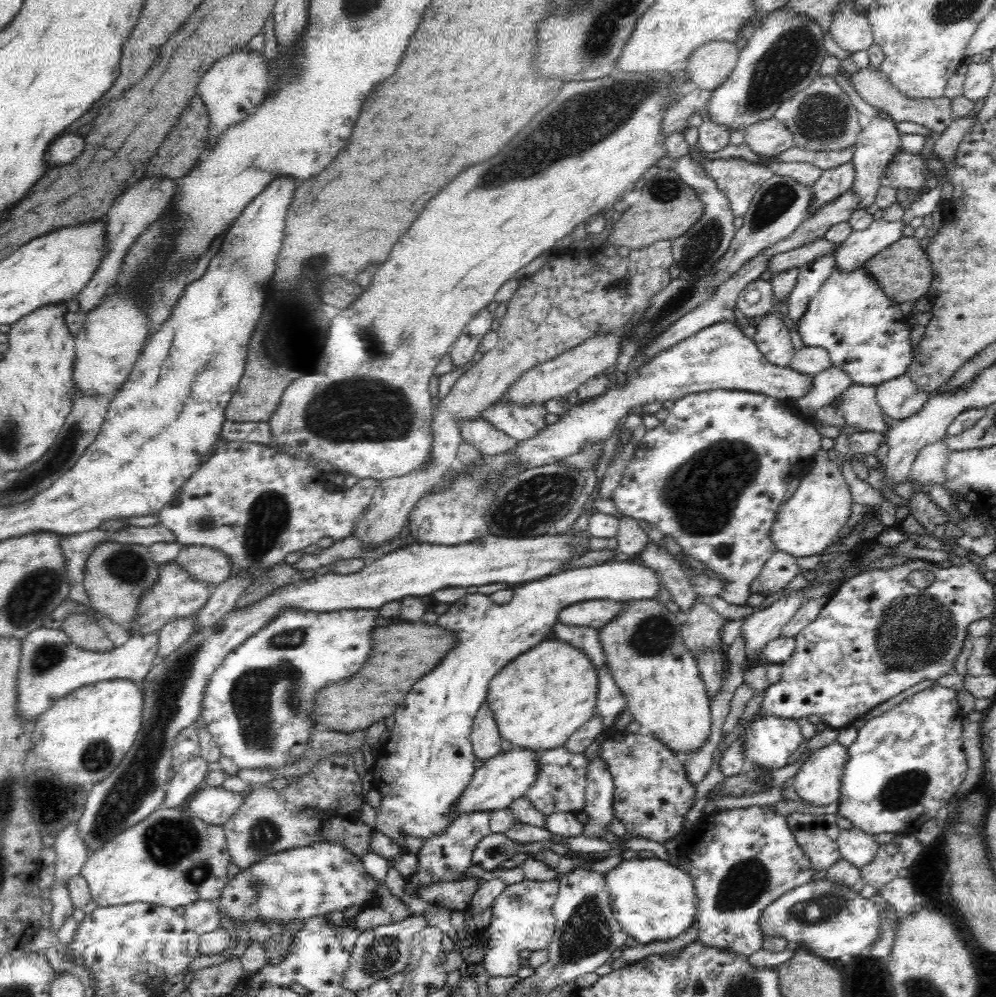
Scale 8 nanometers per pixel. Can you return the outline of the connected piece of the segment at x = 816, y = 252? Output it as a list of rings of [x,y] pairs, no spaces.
[[[822,238],[812,241],[807,245],[774,254],[774,256],[766,262],[764,272],[766,272],[766,274],[770,274],[770,272],[776,274],[782,272],[782,270],[799,268],[800,266],[804,266],[804,264],[808,264],[808,262],[814,262],[816,258],[820,258],[820,256],[826,252],[830,252],[832,248],[834,248],[834,244]]]

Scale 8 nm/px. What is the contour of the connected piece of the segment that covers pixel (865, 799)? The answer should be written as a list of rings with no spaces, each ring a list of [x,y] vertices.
[[[932,685],[918,693],[909,696],[900,704],[893,707],[888,712],[867,720],[862,727],[858,729],[856,740],[846,750],[846,762],[840,774],[840,788],[838,804],[835,816],[840,816],[852,822],[854,828],[869,835],[880,834],[880,832],[894,832],[896,834],[910,834],[918,832],[920,827],[936,816],[941,807],[948,803],[948,800],[955,794],[956,788],[960,786],[960,782],[966,776],[966,758],[962,752],[961,732],[963,725],[963,717],[965,712],[958,708],[956,701],[956,693],[950,690],[950,687]]]

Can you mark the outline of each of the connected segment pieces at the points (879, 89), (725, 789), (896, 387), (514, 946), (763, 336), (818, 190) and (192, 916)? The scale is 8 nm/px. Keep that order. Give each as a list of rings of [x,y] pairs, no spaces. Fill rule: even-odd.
[[[859,68],[855,74],[845,74],[850,81],[850,85],[858,93],[858,96],[874,109],[888,114],[894,122],[915,122],[922,124],[932,132],[939,136],[956,120],[953,116],[951,104],[952,100],[942,96],[934,99],[914,99],[908,98],[896,88],[890,80],[879,70],[870,68]]]
[[[802,760],[776,770],[763,770],[756,766],[745,768],[740,774],[724,778],[704,797],[706,800],[721,797],[754,796],[771,788],[784,786],[798,772]]]
[[[907,375],[890,378],[877,385],[876,398],[883,414],[891,416],[894,422],[916,414],[932,395],[918,388]]]
[[[524,879],[517,884],[506,885],[502,894],[491,906],[491,923],[486,929],[486,955],[483,964],[490,976],[512,976],[520,968],[520,950],[548,948],[555,930],[553,904],[558,894],[557,879],[538,882]]]
[[[776,303],[769,311],[768,318],[764,318],[756,329],[750,331],[752,339],[757,344],[764,358],[782,368],[789,366],[795,353],[786,324],[782,323],[787,316],[787,303]]]
[[[852,162],[844,164],[834,170],[826,170],[820,180],[812,187],[812,200],[806,212],[806,219],[817,213],[824,205],[839,199],[852,187],[855,178],[855,169]]]
[[[219,899],[197,900],[186,905],[183,913],[187,928],[199,935],[212,932],[220,927],[221,916]]]

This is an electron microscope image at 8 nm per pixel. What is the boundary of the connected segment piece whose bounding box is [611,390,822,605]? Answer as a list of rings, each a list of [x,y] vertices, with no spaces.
[[[709,390],[706,392],[687,394],[684,398],[673,402],[668,416],[658,427],[647,430],[635,448],[635,453],[625,468],[618,487],[615,488],[612,500],[622,515],[630,516],[636,521],[643,520],[653,524],[664,535],[676,538],[684,554],[690,555],[708,566],[711,575],[715,575],[723,583],[724,590],[720,593],[726,602],[734,605],[744,605],[750,596],[749,585],[758,572],[764,568],[766,561],[775,554],[778,548],[772,542],[772,526],[780,505],[789,496],[798,476],[803,476],[812,465],[813,456],[818,452],[822,435],[818,433],[813,422],[796,411],[792,401],[768,397],[754,391],[747,390]]]

